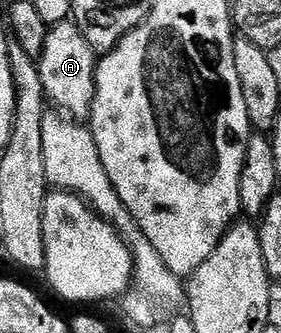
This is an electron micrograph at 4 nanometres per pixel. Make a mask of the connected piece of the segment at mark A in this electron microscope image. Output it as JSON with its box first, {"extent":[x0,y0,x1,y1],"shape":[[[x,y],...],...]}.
{"extent":[37,21,98,121],"shape":[[[72,21],[54,23],[50,26],[47,39],[43,45],[43,53],[37,60],[39,77],[43,85],[43,93],[50,104],[53,103],[58,112],[77,121],[89,118],[89,110],[95,97],[95,77],[97,76],[98,52],[83,37],[83,33]]]}

